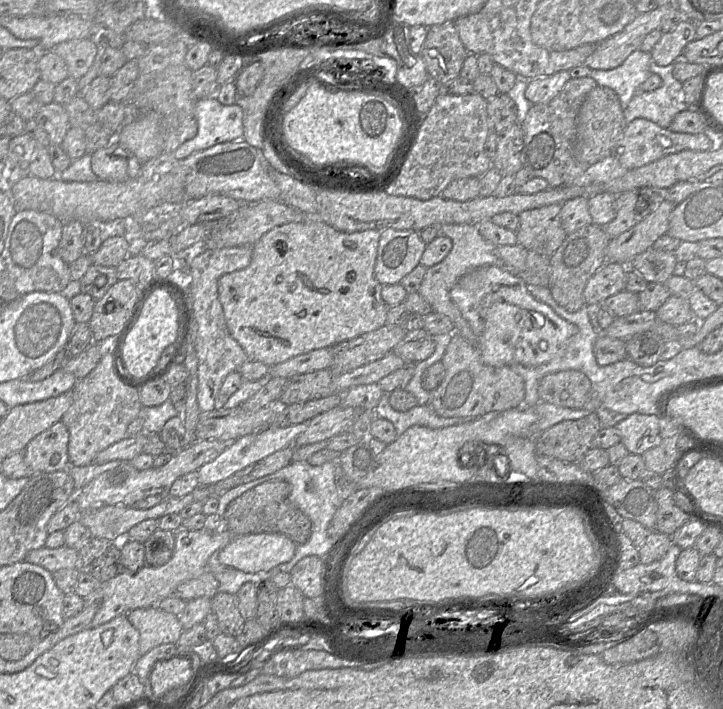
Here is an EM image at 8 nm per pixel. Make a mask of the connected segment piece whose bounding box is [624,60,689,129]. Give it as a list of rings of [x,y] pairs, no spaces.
[[[651,60],[649,70],[662,80],[659,88],[645,93],[636,93],[624,110],[626,122],[647,119],[662,128],[668,128],[674,117],[689,109],[682,84],[673,76],[673,64],[659,66]]]

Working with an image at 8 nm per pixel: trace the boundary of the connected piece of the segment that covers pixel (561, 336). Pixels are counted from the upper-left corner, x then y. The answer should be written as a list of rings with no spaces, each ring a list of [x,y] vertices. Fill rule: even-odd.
[[[501,265],[482,266],[463,275],[450,296],[475,334],[483,362],[490,366],[546,364],[562,356],[567,341],[578,333],[576,325],[538,301],[522,279]]]

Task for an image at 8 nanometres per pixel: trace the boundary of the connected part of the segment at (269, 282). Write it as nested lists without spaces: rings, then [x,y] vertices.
[[[295,221],[277,226],[264,234],[253,246],[252,260],[249,266],[227,273],[218,280],[219,300],[223,306],[229,332],[244,349],[248,359],[273,366],[315,349],[331,348],[342,341],[353,339],[386,325],[389,307],[381,297],[382,285],[374,276],[380,232],[381,230],[377,229],[343,232],[323,221]]]

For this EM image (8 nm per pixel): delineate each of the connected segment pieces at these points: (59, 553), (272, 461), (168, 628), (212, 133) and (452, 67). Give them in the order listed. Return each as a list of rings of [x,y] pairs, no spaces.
[[[45,546],[30,551],[25,561],[39,565],[51,573],[60,569],[77,568],[81,570],[81,560],[78,549],[68,546],[47,548]]]
[[[287,446],[269,456],[260,459],[247,467],[235,472],[231,476],[212,485],[204,486],[211,489],[211,495],[220,495],[223,492],[238,485],[250,482],[254,479],[272,474],[287,466],[292,461],[293,447]]]
[[[157,605],[133,609],[127,617],[139,632],[140,655],[161,644],[176,644],[184,630],[178,615]]]
[[[215,96],[200,99],[195,104],[195,115],[197,134],[173,153],[173,157],[178,160],[216,144],[243,138],[243,110],[237,104],[223,105]]]
[[[454,21],[428,27],[420,55],[429,77],[435,78],[442,86],[459,76],[468,54]]]

